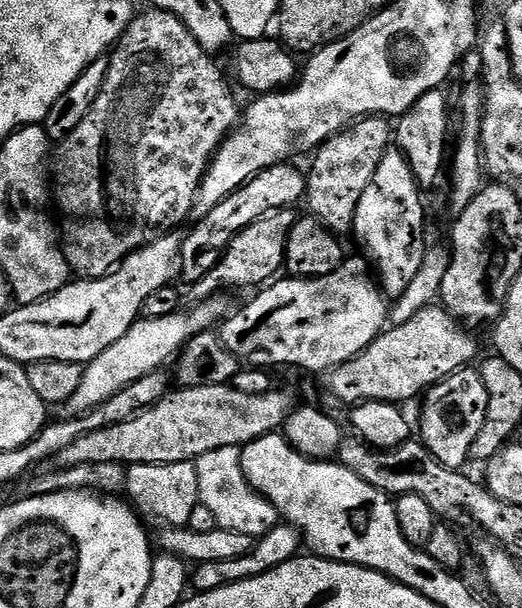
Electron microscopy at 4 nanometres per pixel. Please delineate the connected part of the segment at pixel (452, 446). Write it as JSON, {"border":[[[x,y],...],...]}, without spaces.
{"border":[[[464,369],[455,372],[450,379],[435,384],[422,396],[423,412],[417,419],[417,431],[421,442],[441,461],[441,465],[456,469],[466,468],[471,459],[473,441],[485,425],[485,413],[489,409],[489,393],[485,389],[480,372],[475,369]]]}

